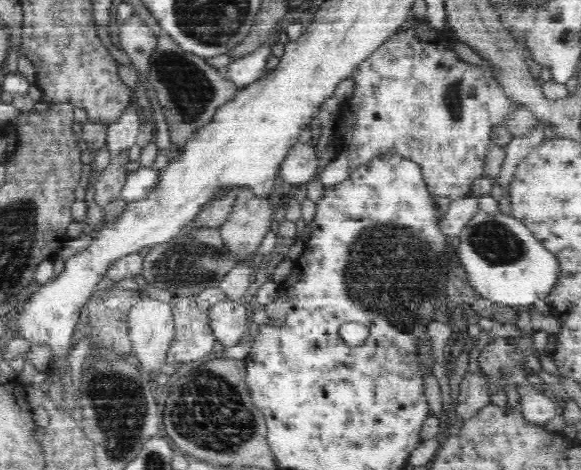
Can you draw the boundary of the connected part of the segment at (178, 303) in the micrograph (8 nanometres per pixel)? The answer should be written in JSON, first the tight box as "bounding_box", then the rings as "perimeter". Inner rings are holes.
{"bounding_box":[167,286,227,364],"perimeter":[[[218,286],[205,287],[204,290],[196,294],[183,297],[175,296],[171,299],[170,305],[176,333],[167,354],[167,364],[203,362],[205,356],[212,352],[216,340],[213,329],[209,325],[209,310],[218,302],[225,300],[227,298]]]}

